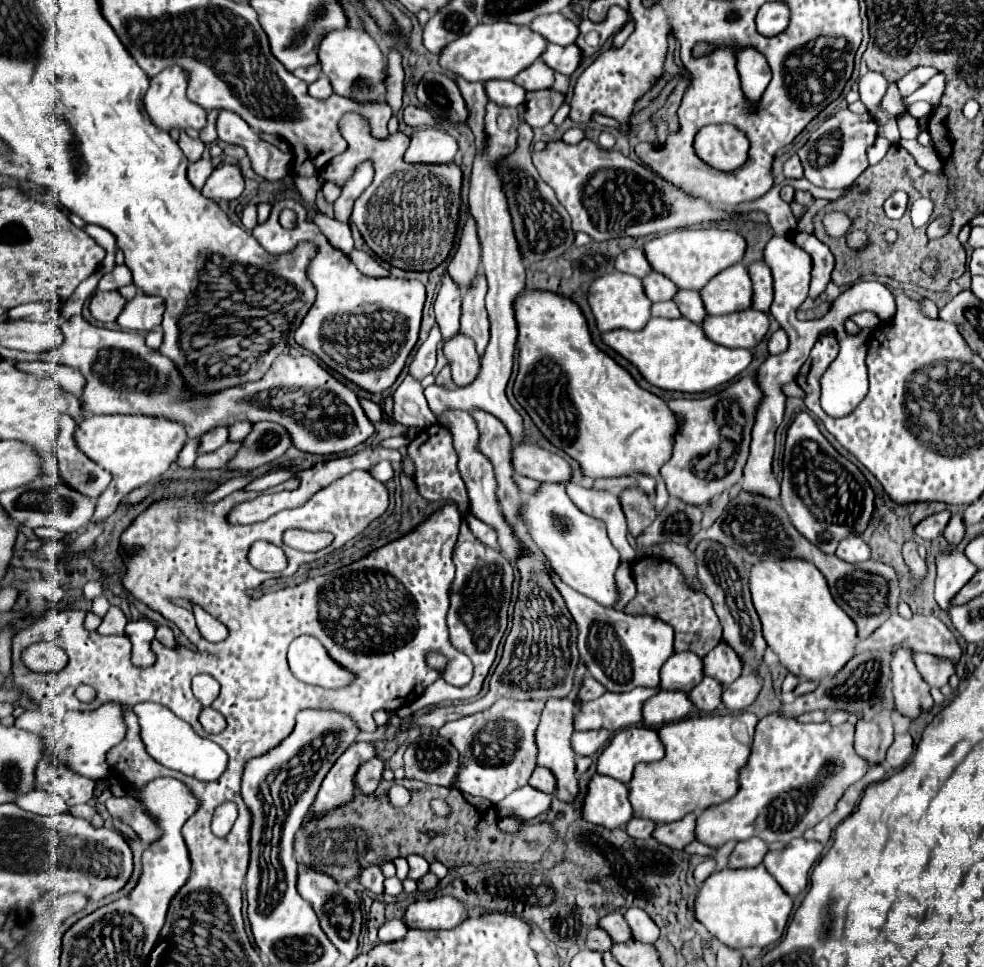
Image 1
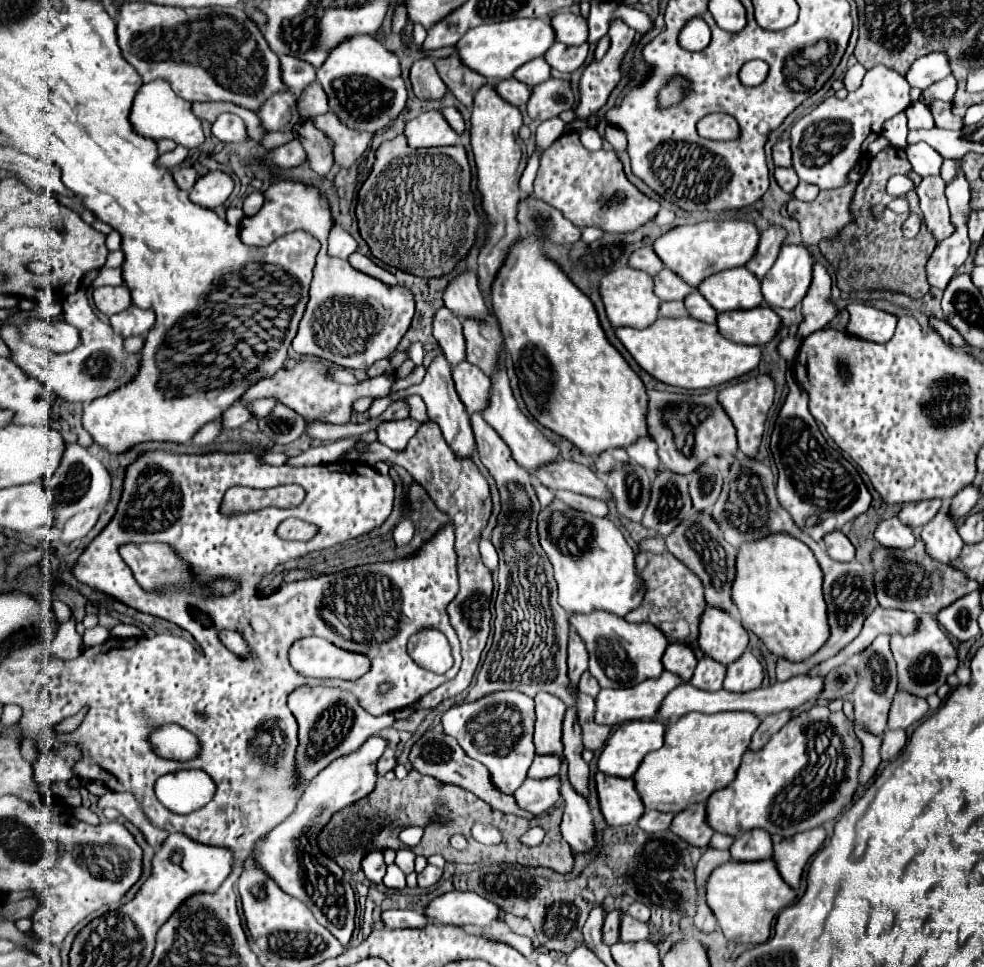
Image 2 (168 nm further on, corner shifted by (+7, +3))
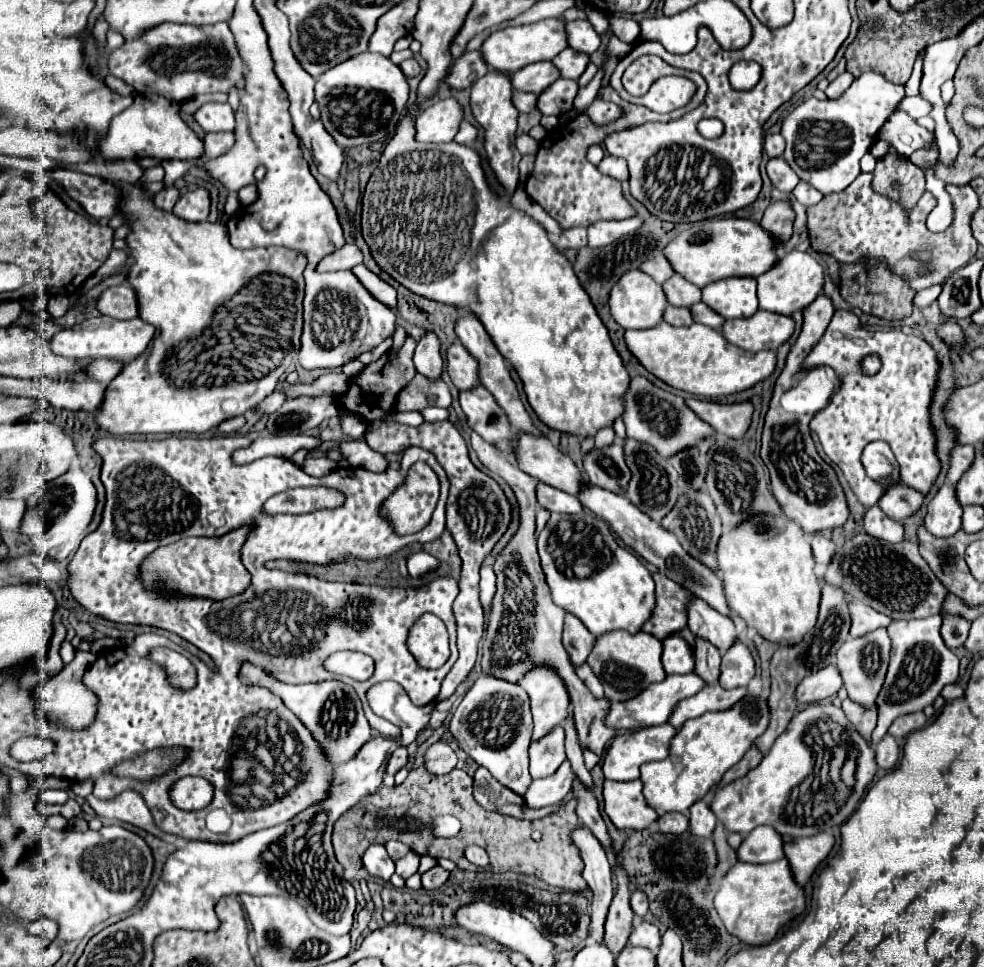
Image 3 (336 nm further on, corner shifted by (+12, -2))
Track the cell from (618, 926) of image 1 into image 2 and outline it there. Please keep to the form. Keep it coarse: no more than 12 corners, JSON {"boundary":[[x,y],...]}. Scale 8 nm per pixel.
{"boundary":[[623,915],[621,941],[649,939],[649,925]]}

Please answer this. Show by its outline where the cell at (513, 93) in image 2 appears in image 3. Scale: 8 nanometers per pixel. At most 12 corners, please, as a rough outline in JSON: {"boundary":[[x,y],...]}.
{"boundary":[[514,92],[520,112],[536,110],[536,94]]}

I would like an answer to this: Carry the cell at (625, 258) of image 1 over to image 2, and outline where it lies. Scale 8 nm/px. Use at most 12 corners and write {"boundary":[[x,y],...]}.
{"boundary":[[641,247],[629,255],[629,267],[657,275],[661,259],[651,247]]}

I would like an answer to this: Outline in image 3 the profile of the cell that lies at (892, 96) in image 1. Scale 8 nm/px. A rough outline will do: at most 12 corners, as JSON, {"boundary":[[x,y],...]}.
{"boundary":[[866,72],[782,120],[784,160],[822,194],[860,174],[904,86]]}

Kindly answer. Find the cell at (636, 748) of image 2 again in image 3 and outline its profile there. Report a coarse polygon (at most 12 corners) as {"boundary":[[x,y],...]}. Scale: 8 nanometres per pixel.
{"boundary":[[672,724],[618,734],[604,758],[608,780],[636,780],[668,758]]}

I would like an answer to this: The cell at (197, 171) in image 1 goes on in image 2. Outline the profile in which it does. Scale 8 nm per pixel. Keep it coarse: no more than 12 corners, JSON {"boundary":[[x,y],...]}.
{"boundary":[[193,165],[175,171],[175,181],[189,191],[197,181]]}

